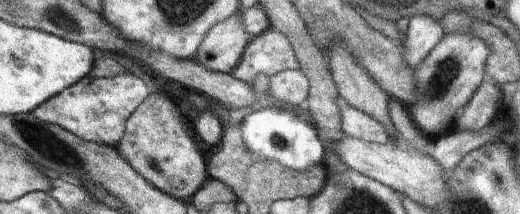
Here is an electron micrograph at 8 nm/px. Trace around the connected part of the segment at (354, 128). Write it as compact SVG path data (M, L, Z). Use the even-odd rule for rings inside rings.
M354 108L341 110L341 130L345 135L372 143L394 145L400 142L396 138L391 138L387 130L369 114Z

